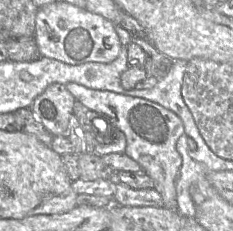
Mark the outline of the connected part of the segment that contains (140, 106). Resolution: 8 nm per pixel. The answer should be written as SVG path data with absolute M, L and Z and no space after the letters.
M73 82L65 86L77 101L98 113L115 130L125 135L125 154L139 163L142 170L154 181L154 189L161 194L164 208L176 209L176 181L182 165L176 142L184 133L181 118L171 110L143 98L94 90Z

